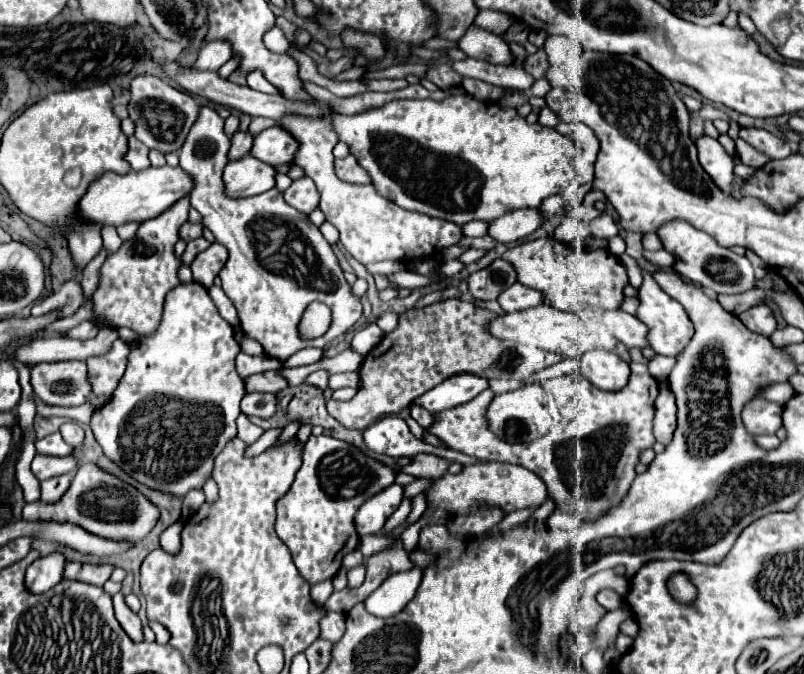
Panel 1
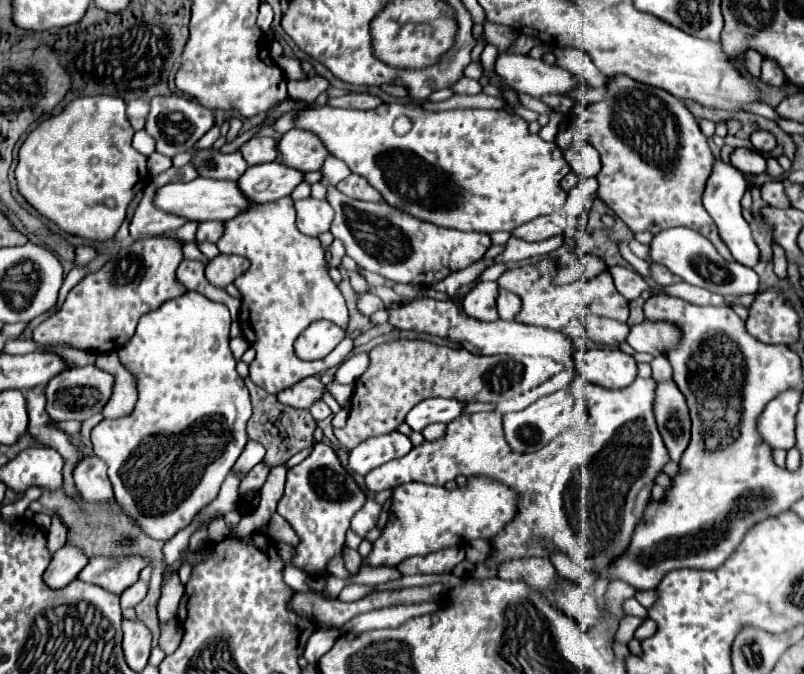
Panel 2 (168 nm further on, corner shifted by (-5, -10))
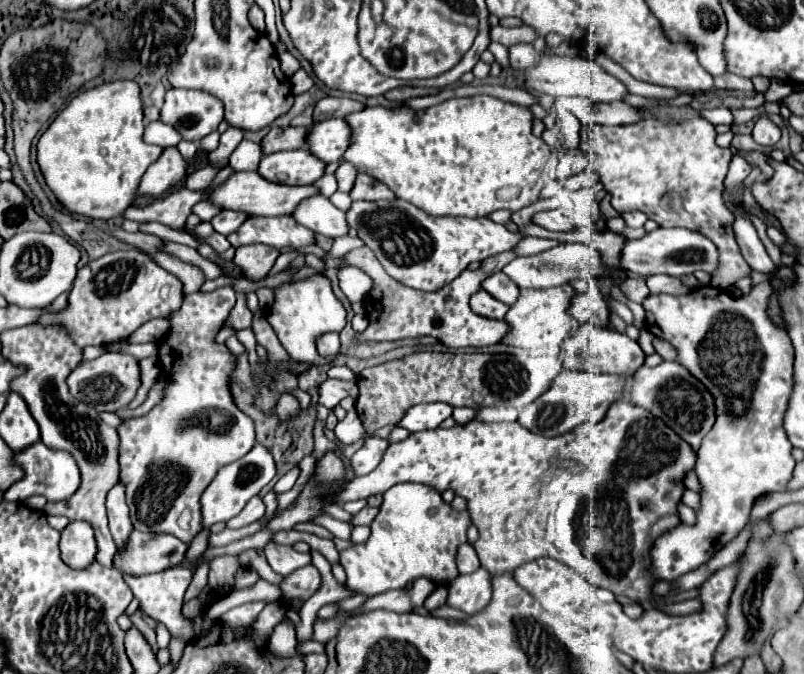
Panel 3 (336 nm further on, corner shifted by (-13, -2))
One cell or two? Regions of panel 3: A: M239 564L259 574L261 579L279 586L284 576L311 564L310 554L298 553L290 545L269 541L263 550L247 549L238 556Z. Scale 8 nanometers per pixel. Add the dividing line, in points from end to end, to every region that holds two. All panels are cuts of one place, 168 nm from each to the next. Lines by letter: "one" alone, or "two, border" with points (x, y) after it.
A: two, border (263, 550), (262, 552), (268, 565), (276, 573), (278, 572), (283, 576)

